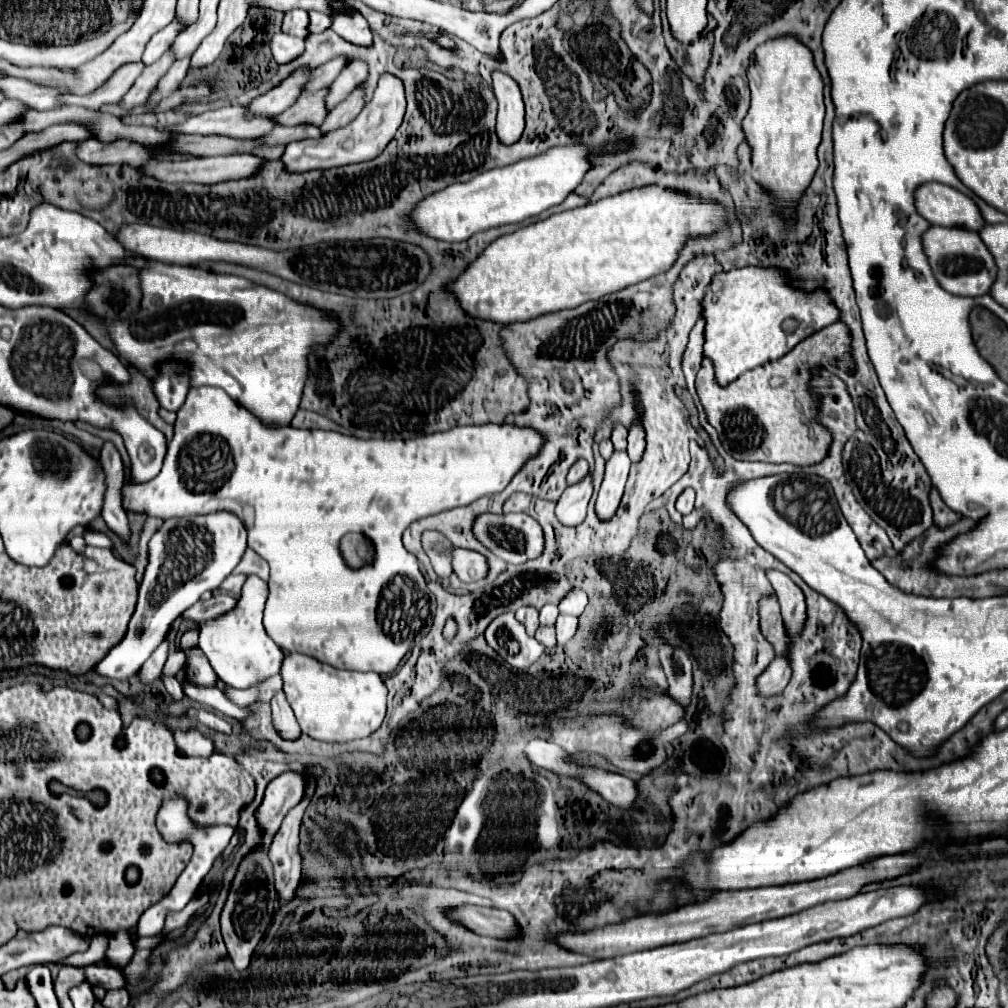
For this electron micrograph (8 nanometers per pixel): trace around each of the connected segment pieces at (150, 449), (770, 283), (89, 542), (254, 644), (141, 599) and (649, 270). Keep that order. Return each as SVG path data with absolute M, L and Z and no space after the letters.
M134 406L114 410L110 428L116 430L126 444L132 460L132 482L148 482L160 474L166 454L166 438L150 422L146 422Z
M734 268L730 272L714 274L710 290L706 288L706 298L702 298L702 316L704 316L704 356L714 364L714 376L720 386L734 382L746 370L752 370L764 362L772 362L788 354L798 342L822 330L828 324L838 322L838 308L830 302L830 296L824 290L806 294L804 290L794 290L788 286L782 270L774 268Z
M86 528L86 532L82 534L82 538L84 538L86 546L98 546L98 548L112 548L112 540L110 540L110 538L106 536L106 534L98 532L98 530Z
M248 576L238 606L230 614L204 622L200 626L200 644L198 644L200 650L210 660L210 666L214 668L218 678L232 688L248 688L280 672L284 650L276 646L274 640L268 638L262 626L262 610L266 596L268 596L268 584L258 576Z
M220 510L204 516L190 516L188 524L182 526L182 532L180 518L168 518L148 542L148 566L138 588L138 604L128 624L128 632L96 666L96 672L108 678L128 678L136 674L150 654L164 642L172 622L198 602L206 590L216 590L238 566L244 550L246 528L234 512Z
M662 186L634 188L620 196L598 200L576 210L554 214L546 220L520 228L494 240L454 282L450 292L472 318L488 318L498 324L528 322L542 314L580 306L602 294L618 292L668 270L680 248L692 234L710 234L724 224L724 208Z

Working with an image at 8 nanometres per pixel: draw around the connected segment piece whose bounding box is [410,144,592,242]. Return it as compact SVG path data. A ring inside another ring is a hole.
M582 144L550 148L546 154L482 172L468 182L450 184L444 190L426 196L418 206L414 206L410 212L410 222L420 234L444 242L462 242L488 228L518 224L524 218L538 216L540 212L564 202L564 198L588 172L590 152L592 150Z

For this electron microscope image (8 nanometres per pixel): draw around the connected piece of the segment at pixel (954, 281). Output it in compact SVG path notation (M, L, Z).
M930 226L922 234L924 254L936 276L938 284L956 296L982 296L990 290L996 280L996 262L984 242L980 240L978 232L966 228L944 228L944 226Z

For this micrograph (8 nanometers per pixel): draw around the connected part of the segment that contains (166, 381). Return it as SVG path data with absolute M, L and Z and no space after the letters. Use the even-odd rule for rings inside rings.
M166 362L160 368L160 376L154 380L154 392L162 408L178 412L188 394L188 380L182 374L182 368L178 364Z

